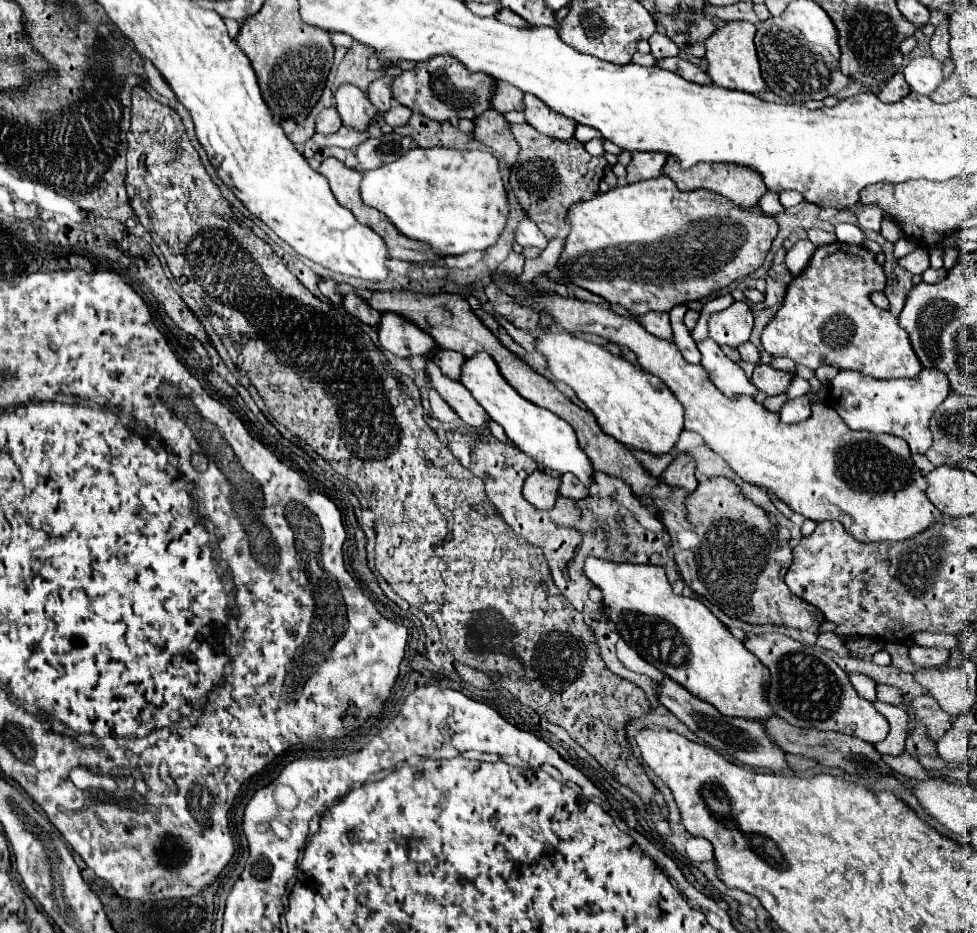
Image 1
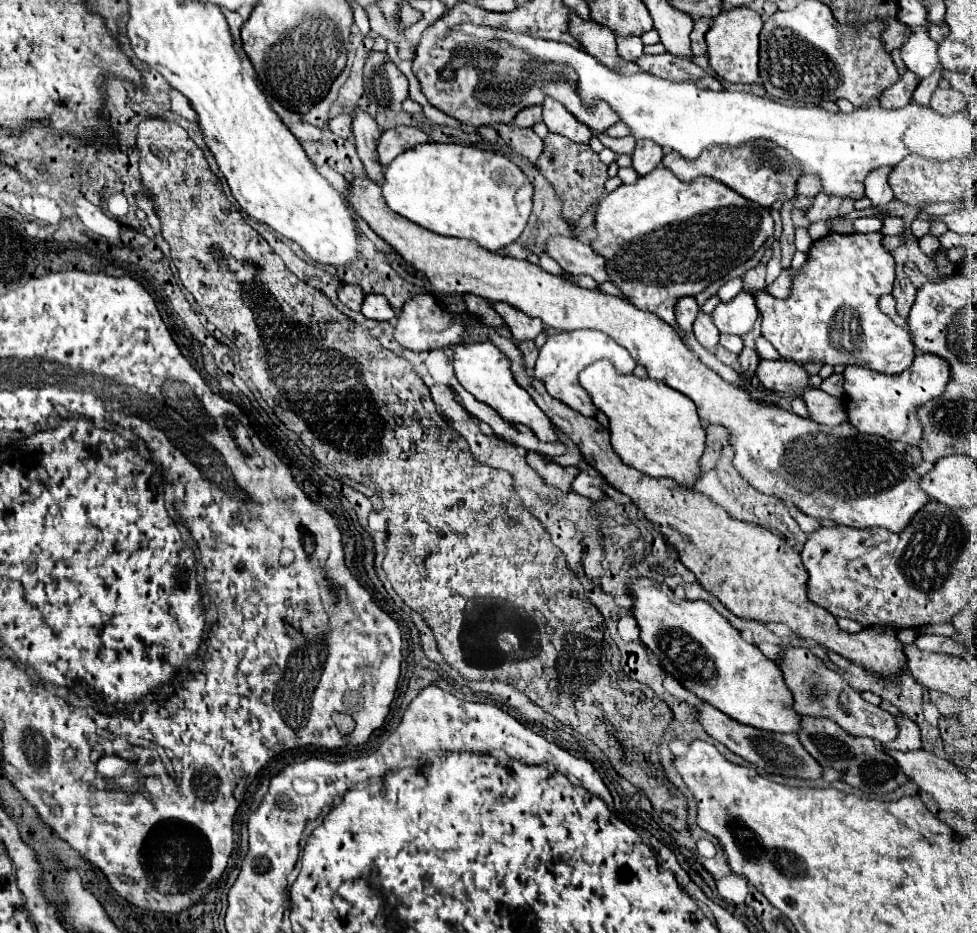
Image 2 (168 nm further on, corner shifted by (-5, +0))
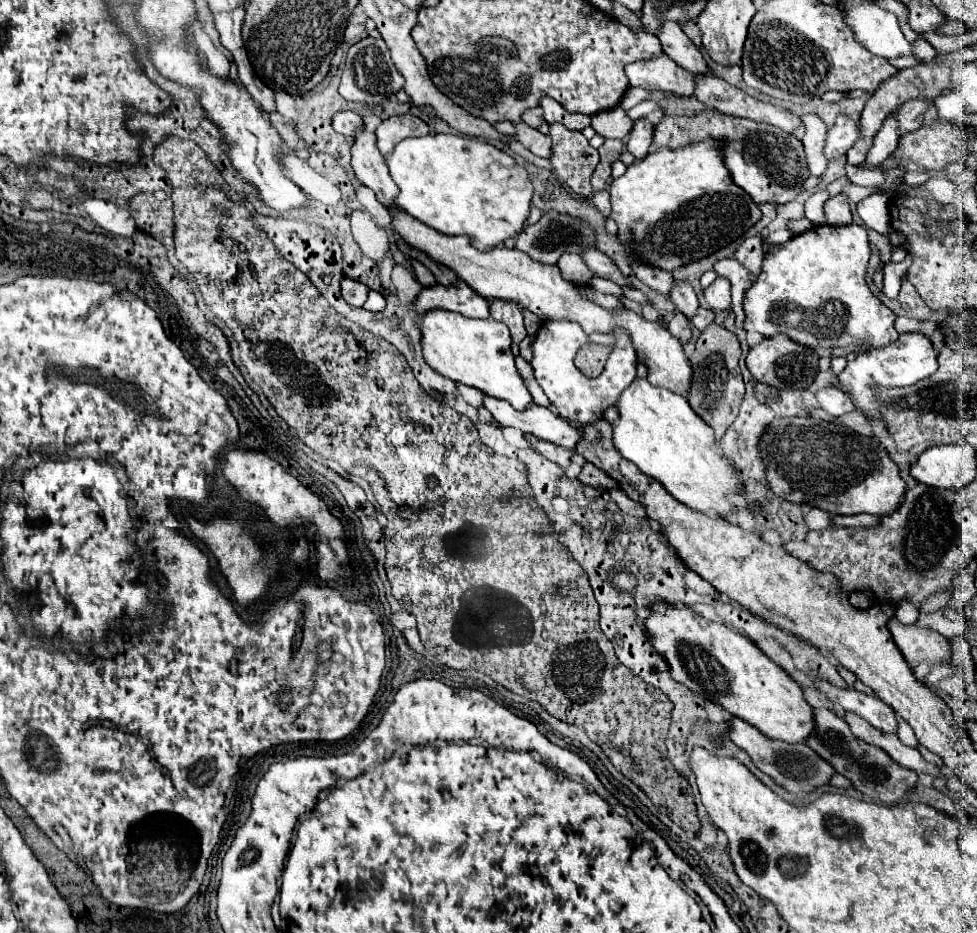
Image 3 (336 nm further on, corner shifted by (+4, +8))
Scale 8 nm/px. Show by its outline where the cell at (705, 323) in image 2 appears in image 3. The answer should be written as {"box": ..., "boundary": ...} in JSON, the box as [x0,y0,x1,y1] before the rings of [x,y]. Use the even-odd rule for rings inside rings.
{"box":[671,282,699,320],"boundary":[[[675,282],[675,292],[671,292],[671,300],[675,308],[687,316],[687,320],[691,320],[697,314],[699,300],[687,282]]]}

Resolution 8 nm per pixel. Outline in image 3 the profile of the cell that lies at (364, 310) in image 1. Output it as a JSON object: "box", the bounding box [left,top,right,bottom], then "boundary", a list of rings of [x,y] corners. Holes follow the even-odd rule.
{"box":[363,290,385,312],"boundary":[[[369,290],[369,296],[367,296],[367,302],[363,304],[363,308],[371,310],[371,312],[381,312],[385,308],[385,298],[381,292],[377,290]]]}

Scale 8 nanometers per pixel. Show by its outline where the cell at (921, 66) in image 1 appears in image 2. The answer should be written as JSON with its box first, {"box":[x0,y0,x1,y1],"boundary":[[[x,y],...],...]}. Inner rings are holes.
{"box":[900,26,940,78],"boundary":[[[910,26],[910,34],[900,46],[900,56],[906,68],[920,78],[930,76],[936,70],[936,66],[940,64],[938,44],[928,38],[928,26],[920,26],[920,28]]]}

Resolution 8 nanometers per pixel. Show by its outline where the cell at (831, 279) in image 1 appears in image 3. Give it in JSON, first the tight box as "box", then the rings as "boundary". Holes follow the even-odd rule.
{"box":[745,224,899,350],"boundary":[[[859,224],[847,226],[817,226],[803,234],[793,236],[781,246],[773,246],[765,260],[755,284],[745,292],[745,330],[755,330],[765,338],[785,334],[793,342],[807,348],[847,348],[861,346],[863,350],[877,350],[893,344],[899,334],[895,330],[895,314],[873,296],[867,286],[867,264],[871,258],[867,230]]]}

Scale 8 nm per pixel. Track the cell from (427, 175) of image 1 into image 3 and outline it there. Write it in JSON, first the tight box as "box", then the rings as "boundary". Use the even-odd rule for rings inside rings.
{"box":[387,134,533,250],"boundary":[[[427,134],[419,138],[405,138],[395,146],[393,154],[387,156],[387,166],[393,182],[399,186],[399,194],[395,198],[399,208],[447,236],[467,234],[475,238],[477,248],[487,250],[503,244],[507,238],[521,232],[523,222],[529,216],[533,186],[527,178],[527,170],[519,166],[507,152],[491,144],[477,142],[469,136]]]}

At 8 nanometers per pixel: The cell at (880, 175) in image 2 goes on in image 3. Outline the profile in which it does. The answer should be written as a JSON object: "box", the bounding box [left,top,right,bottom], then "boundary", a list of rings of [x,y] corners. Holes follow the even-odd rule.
{"box":[865,110,899,168],"boundary":[[[895,110],[885,118],[881,130],[875,134],[873,146],[869,148],[867,158],[865,158],[865,166],[879,168],[881,162],[887,160],[895,152],[897,144],[899,144],[899,120],[897,120],[897,110]]]}

